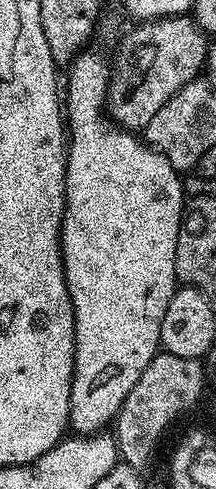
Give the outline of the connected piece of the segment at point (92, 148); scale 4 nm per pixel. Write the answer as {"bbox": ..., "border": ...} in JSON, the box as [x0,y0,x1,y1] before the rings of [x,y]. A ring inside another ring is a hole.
{"bbox":[61,49,187,435],"border":[[[86,49],[68,64],[69,84],[63,87],[63,107],[67,112],[67,158],[65,160],[65,216],[61,222],[61,256],[67,289],[71,297],[71,305],[75,313],[75,369],[71,381],[71,409],[69,410],[69,427],[78,435],[92,435],[106,430],[116,420],[123,401],[127,401],[127,393],[135,386],[135,381],[143,377],[143,369],[151,365],[151,361],[159,354],[162,346],[160,327],[163,325],[167,305],[179,284],[175,273],[175,245],[179,237],[183,208],[187,198],[181,192],[182,176],[171,165],[167,157],[154,151],[148,143],[142,141],[134,132],[126,131],[107,114],[109,98],[111,63],[94,49]]]}

